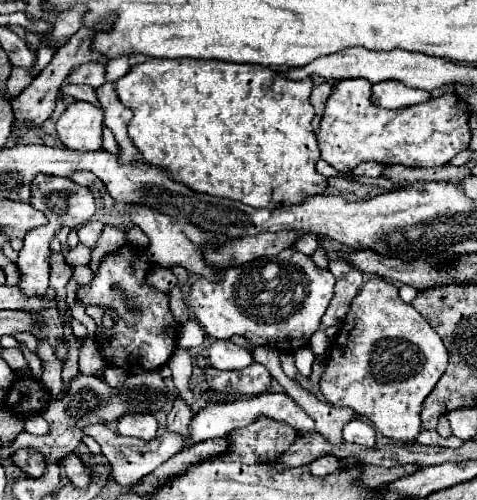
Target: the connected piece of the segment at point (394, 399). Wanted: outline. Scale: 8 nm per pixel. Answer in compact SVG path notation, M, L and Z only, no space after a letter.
M377 276L367 280L361 292L353 298L339 326L339 334L331 342L329 358L319 380L319 390L329 404L353 408L393 442L413 442L419 434L419 416L423 402L435 388L437 380L443 376L447 368L447 358L447 348L443 346L437 332L411 304L405 304L399 298L399 290L395 284Z

